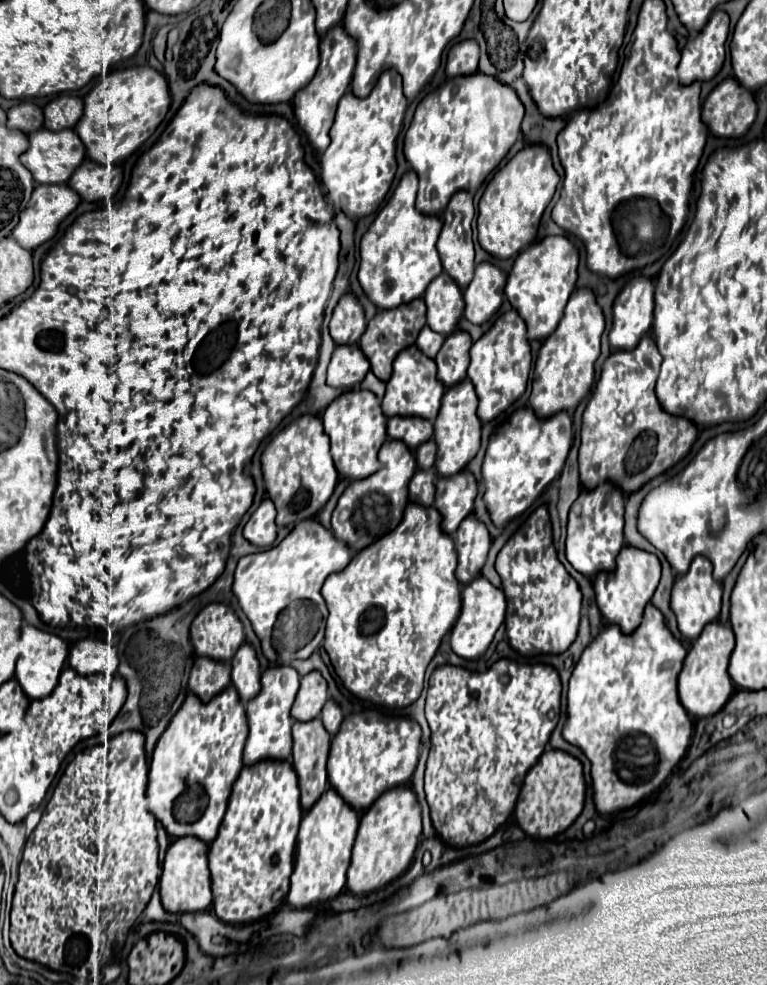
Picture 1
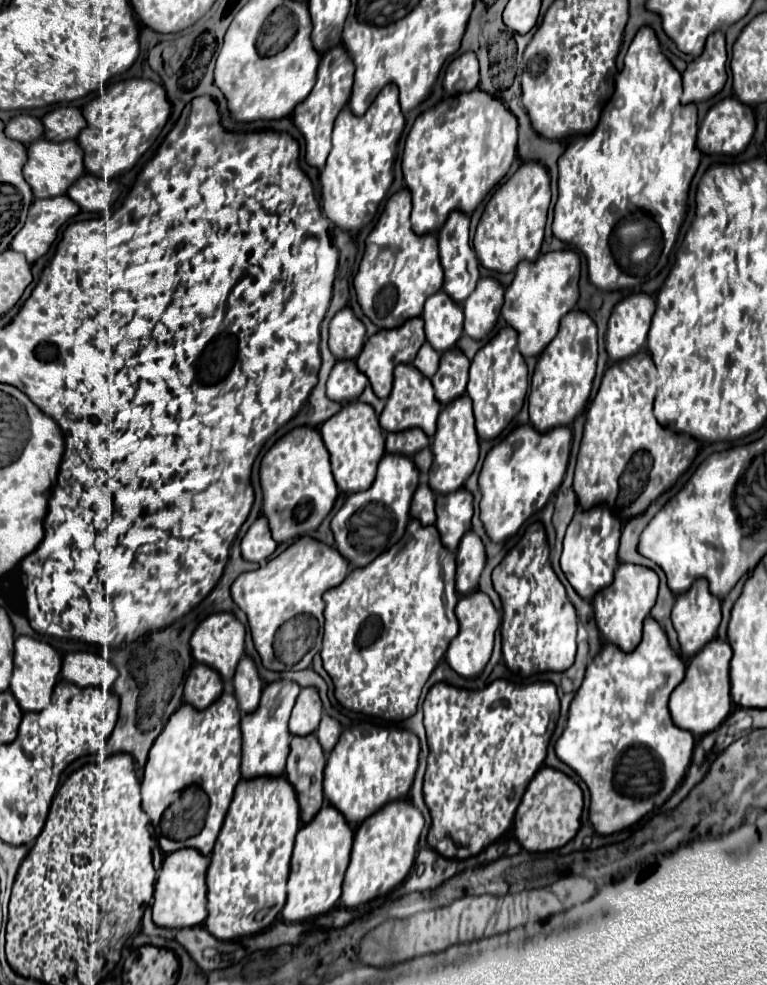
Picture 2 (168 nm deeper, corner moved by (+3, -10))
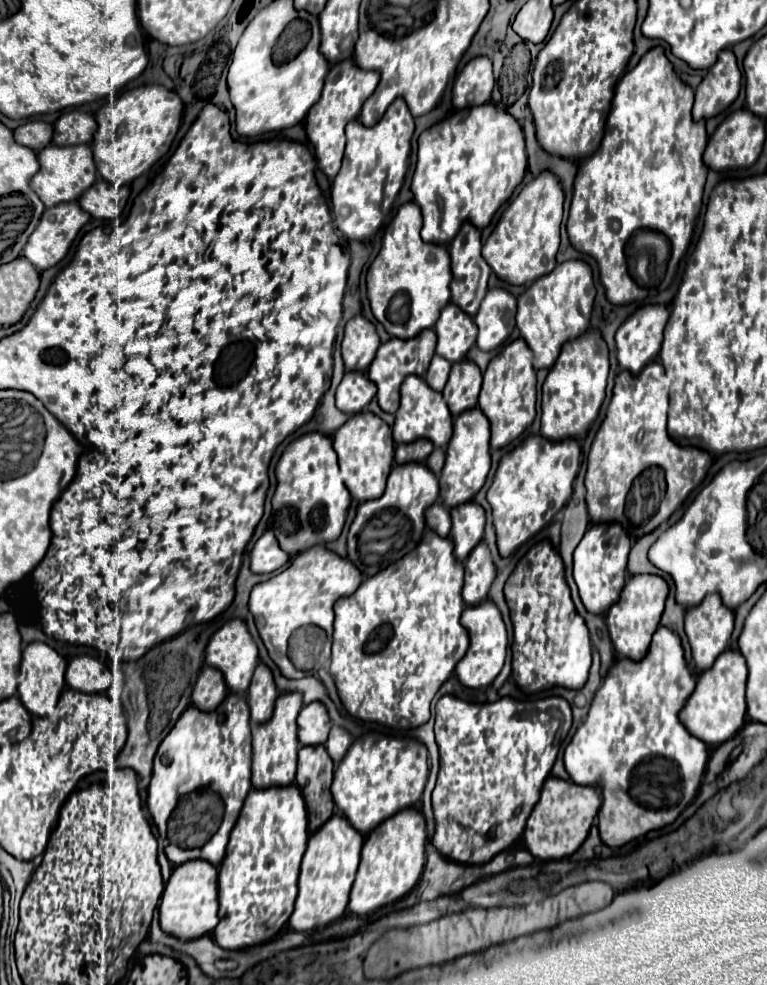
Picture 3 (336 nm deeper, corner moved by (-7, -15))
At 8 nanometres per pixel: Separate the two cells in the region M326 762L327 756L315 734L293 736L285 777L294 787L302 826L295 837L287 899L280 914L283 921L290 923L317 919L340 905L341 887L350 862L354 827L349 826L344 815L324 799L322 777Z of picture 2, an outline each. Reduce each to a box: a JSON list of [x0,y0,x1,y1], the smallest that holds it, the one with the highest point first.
[[285,734,327,825],[280,803,354,923]]

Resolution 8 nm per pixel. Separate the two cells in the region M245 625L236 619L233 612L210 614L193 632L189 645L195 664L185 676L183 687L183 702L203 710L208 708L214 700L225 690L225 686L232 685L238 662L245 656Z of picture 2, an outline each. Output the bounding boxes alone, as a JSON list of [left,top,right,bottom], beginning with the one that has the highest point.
[[189,612,245,686],[183,663,224,710]]

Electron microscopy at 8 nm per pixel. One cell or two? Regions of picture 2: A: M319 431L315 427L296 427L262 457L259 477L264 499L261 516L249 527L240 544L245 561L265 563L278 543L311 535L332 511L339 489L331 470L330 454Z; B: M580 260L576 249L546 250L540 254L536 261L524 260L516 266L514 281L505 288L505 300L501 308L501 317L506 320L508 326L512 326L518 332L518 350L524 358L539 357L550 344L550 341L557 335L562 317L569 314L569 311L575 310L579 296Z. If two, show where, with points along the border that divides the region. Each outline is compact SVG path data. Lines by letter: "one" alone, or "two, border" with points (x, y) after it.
A: two, border (261, 516), (265, 518), (271, 536), (277, 543)
B: one

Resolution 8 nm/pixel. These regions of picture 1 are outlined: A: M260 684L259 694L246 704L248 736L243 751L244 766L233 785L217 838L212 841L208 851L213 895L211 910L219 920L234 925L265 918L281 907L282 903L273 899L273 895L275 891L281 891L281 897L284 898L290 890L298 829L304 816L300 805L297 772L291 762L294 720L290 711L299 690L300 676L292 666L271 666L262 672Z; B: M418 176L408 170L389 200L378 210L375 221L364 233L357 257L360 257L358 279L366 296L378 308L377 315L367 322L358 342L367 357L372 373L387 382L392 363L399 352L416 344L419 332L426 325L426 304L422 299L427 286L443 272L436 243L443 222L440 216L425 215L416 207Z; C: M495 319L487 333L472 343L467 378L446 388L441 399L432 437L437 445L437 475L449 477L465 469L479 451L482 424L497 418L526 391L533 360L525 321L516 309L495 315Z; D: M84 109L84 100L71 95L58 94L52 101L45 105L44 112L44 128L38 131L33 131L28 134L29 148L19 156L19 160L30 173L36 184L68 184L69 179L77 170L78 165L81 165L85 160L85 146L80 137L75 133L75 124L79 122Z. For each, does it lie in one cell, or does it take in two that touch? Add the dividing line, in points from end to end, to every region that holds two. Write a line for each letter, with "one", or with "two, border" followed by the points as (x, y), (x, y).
A: two, border (290, 761), (265, 758), (244, 766)
B: two, border (421, 298), (415, 298), (392, 308), (380, 308), (378, 310)
C: two, border (467, 377), (472, 383), (477, 396), (476, 415), (482, 423)
D: two, border (44, 128), (46, 127), (51, 130), (73, 128)

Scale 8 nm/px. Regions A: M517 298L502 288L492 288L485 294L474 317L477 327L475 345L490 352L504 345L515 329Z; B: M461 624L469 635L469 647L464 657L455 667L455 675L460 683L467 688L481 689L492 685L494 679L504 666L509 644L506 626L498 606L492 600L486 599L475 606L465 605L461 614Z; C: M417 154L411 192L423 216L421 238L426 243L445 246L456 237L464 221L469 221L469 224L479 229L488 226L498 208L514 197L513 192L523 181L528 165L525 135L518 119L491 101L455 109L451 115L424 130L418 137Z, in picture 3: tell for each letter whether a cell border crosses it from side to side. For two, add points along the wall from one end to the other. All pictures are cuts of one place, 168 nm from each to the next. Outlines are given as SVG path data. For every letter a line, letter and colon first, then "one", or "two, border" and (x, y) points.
A: one
B: one
C: one

